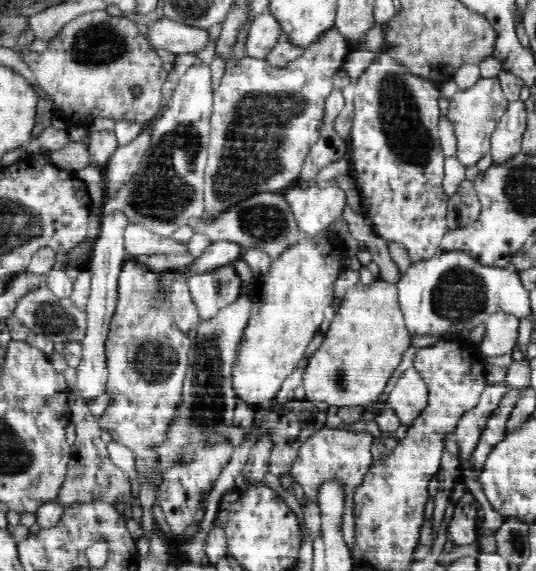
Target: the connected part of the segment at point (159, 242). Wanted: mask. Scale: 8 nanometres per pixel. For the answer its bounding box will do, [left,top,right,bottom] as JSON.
[124,222,186,258]

